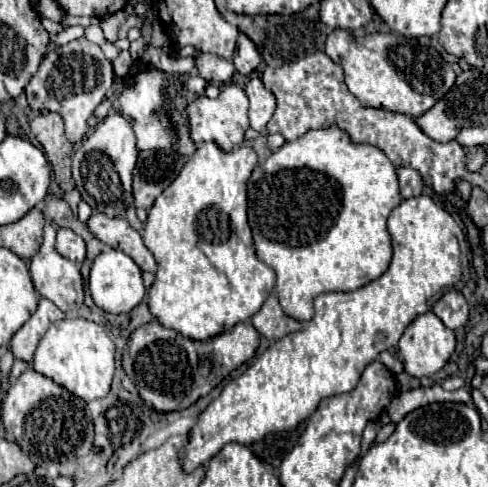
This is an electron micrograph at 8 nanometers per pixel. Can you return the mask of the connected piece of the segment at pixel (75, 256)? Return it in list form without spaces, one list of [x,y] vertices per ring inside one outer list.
[[[61,227],[57,231],[57,251],[61,257],[75,261],[75,263],[83,263],[85,261],[85,241],[75,235],[71,229]]]

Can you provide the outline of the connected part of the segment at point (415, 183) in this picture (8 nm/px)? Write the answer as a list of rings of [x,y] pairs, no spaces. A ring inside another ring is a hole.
[[[399,167],[397,171],[399,175],[399,187],[401,187],[401,195],[407,199],[407,197],[417,197],[421,195],[421,189],[423,189],[423,181],[421,181],[421,175],[411,169],[411,167]]]

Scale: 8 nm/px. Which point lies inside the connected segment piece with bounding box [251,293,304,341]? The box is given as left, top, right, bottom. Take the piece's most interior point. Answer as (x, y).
(270, 321)

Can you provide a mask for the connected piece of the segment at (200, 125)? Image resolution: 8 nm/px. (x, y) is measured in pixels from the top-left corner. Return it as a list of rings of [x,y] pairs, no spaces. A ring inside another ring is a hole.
[[[227,83],[221,87],[221,93],[217,99],[209,97],[197,97],[187,105],[187,115],[189,115],[189,127],[191,127],[191,139],[199,145],[205,141],[215,141],[223,151],[231,151],[233,147],[243,143],[245,131],[249,127],[247,119],[247,109],[249,109],[249,99],[245,91],[235,85]]]

